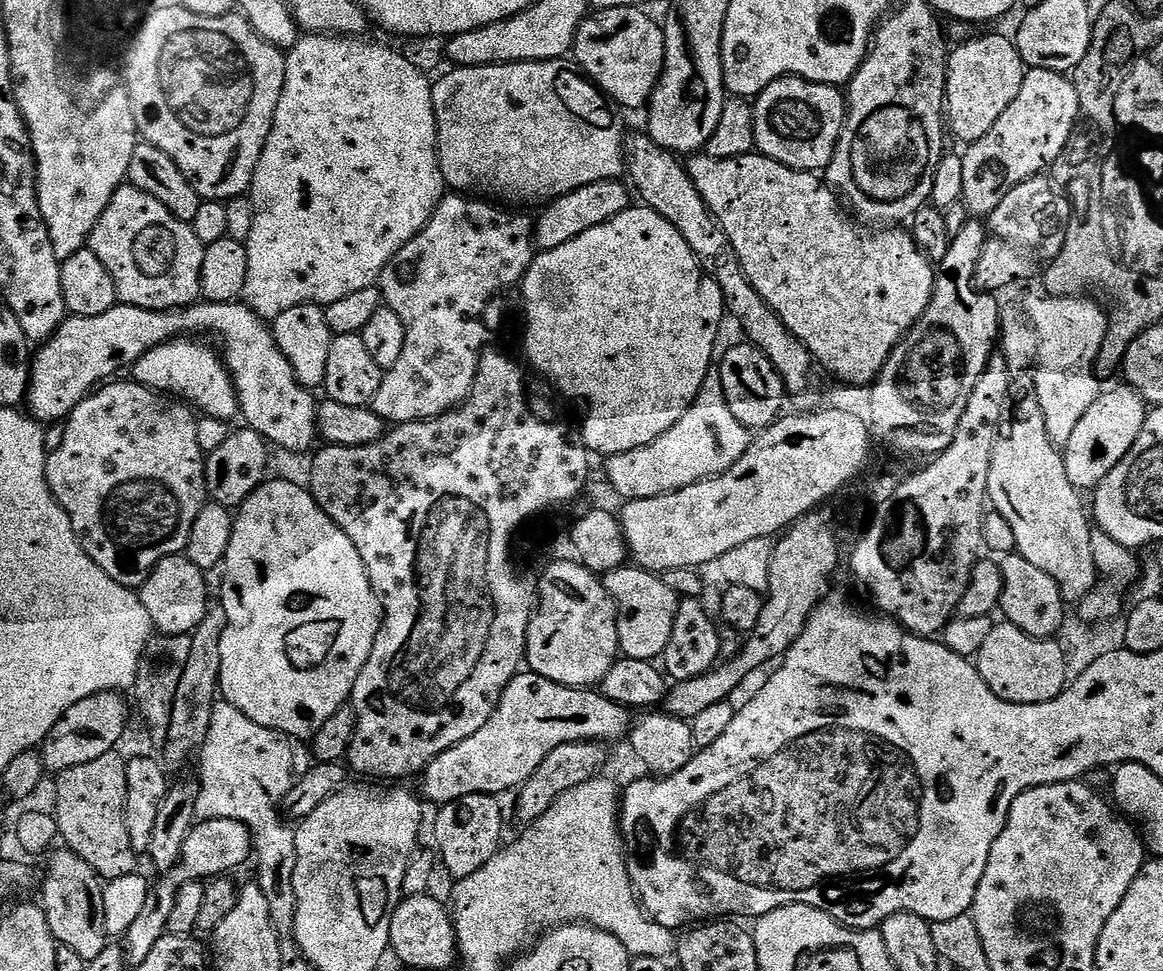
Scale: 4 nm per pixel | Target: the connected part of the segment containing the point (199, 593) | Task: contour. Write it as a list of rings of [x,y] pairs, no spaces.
[[[187,555],[168,556],[162,562],[158,562],[158,566],[152,570],[150,578],[139,589],[138,595],[142,606],[146,606],[146,614],[150,614],[153,629],[161,636],[186,636],[189,635],[202,622],[202,618],[206,618],[206,610],[210,593],[208,593],[208,584],[206,574],[198,566],[194,566],[194,562],[190,562]]]

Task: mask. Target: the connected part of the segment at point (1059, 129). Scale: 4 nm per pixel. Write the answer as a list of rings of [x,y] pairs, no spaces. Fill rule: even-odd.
[[[1028,68],[1018,98],[1006,106],[990,134],[967,145],[962,159],[962,200],[977,217],[987,218],[1014,186],[1041,175],[1047,164],[1065,155],[1068,140],[1081,119],[1078,90],[1065,73]]]

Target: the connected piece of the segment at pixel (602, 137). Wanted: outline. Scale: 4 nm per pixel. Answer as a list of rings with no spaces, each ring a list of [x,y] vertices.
[[[543,60],[542,62],[518,62],[517,64],[495,64],[494,66],[474,66],[473,68],[457,68],[453,67],[452,72],[448,72],[440,81],[436,80],[432,85],[433,94],[433,106],[434,114],[437,120],[437,146],[439,148],[440,154],[440,166],[441,173],[444,175],[444,181],[447,187],[451,189],[453,193],[456,194],[475,194],[477,197],[491,198],[493,201],[499,202],[504,206],[516,206],[512,204],[540,204],[543,205],[545,202],[551,201],[553,198],[558,196],[565,196],[570,194],[574,190],[578,190],[582,186],[587,184],[593,184],[594,182],[602,182],[603,180],[620,180],[621,177],[625,175],[626,172],[626,157],[624,155],[624,142],[626,139],[626,132],[620,129],[620,124],[616,121],[616,116],[614,113],[608,109],[608,104],[610,105],[609,97],[605,96],[591,80],[585,78],[579,71],[576,72],[560,72],[560,66],[562,66],[560,60]]]

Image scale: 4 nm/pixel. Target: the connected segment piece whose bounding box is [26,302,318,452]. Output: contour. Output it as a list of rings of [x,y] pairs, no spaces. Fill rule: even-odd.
[[[197,302],[188,308],[175,308],[169,312],[155,312],[138,306],[117,303],[115,308],[106,310],[101,316],[69,315],[49,340],[43,341],[40,353],[30,360],[30,383],[26,393],[26,408],[35,419],[41,422],[57,420],[63,422],[68,415],[101,382],[108,382],[119,368],[131,369],[137,360],[141,360],[150,349],[175,340],[185,334],[204,334],[212,331],[220,339],[222,359],[232,377],[232,385],[236,387],[236,396],[240,399],[239,415],[244,416],[243,423],[254,429],[268,441],[269,445],[285,448],[288,452],[304,452],[312,443],[317,443],[316,410],[318,400],[309,389],[304,388],[294,378],[294,370],[290,362],[278,350],[276,339],[272,337],[271,327],[252,308],[243,302],[231,304],[209,304]]]

